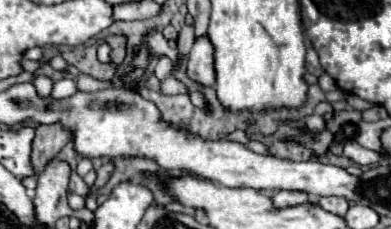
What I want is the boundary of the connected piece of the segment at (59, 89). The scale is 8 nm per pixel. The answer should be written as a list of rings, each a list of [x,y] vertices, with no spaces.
[[[62,78],[62,80],[54,82],[54,90],[52,90],[52,96],[54,98],[68,98],[74,92],[76,92],[76,82],[74,80]]]

